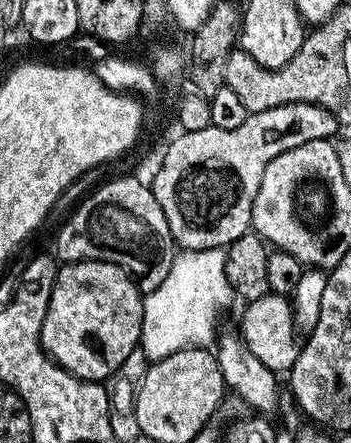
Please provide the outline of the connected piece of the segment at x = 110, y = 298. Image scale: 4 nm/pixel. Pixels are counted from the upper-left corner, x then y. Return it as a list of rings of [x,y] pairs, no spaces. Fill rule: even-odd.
[[[73,261],[56,270],[40,346],[66,372],[104,383],[140,343],[144,297],[131,275],[109,261]]]

